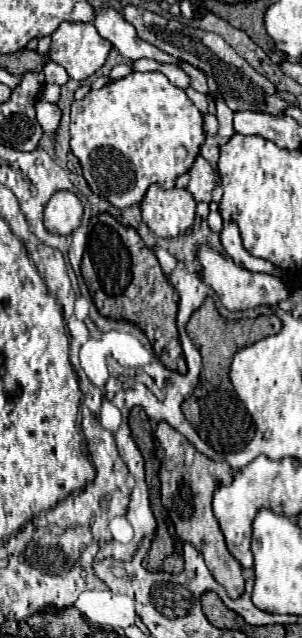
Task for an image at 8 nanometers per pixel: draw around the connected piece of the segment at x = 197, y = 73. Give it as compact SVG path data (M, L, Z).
M180 63L180 67L190 75L190 79L192 79L192 87L194 87L196 91L200 91L200 93L208 93L208 83L206 83L206 77L204 77L204 73L202 73L200 69L196 69L196 67L188 65L188 63Z

